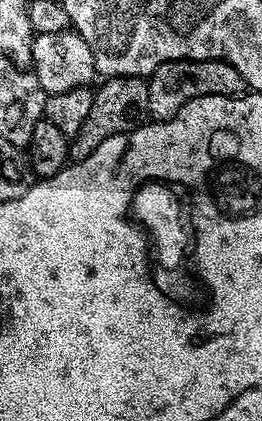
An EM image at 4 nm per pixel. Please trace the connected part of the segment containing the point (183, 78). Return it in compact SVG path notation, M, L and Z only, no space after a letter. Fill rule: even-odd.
M171 60L162 62L147 77L148 114L153 121L169 120L176 116L194 98L207 96L243 96L246 85L242 74L224 60Z

